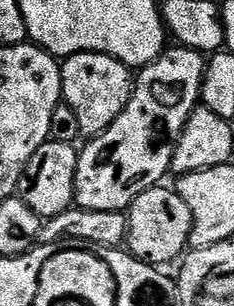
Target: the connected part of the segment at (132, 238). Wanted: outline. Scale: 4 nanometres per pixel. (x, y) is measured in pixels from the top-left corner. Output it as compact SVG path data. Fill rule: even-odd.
M155 187L144 191L128 210L128 249L140 261L155 267L166 267L169 261L177 262L187 252L190 232L194 226L188 203L173 188Z

